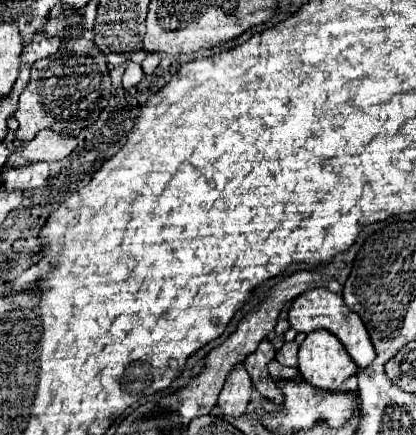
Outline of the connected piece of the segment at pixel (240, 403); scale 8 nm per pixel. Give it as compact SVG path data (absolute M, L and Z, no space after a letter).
M240 363L228 375L228 381L218 397L218 407L222 409L222 413L230 417L244 415L248 399L250 399L250 389L252 389L252 381L248 373L244 371L244 365Z

